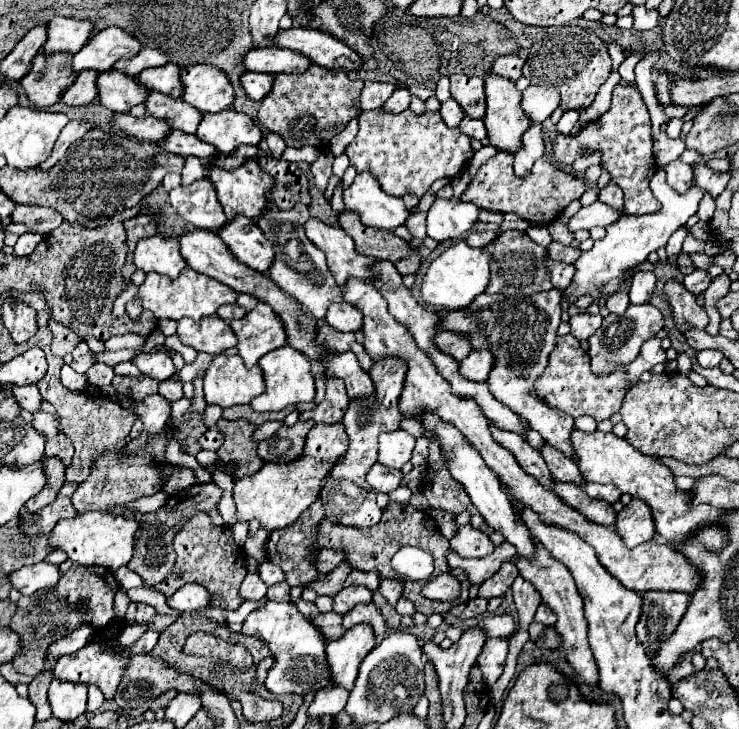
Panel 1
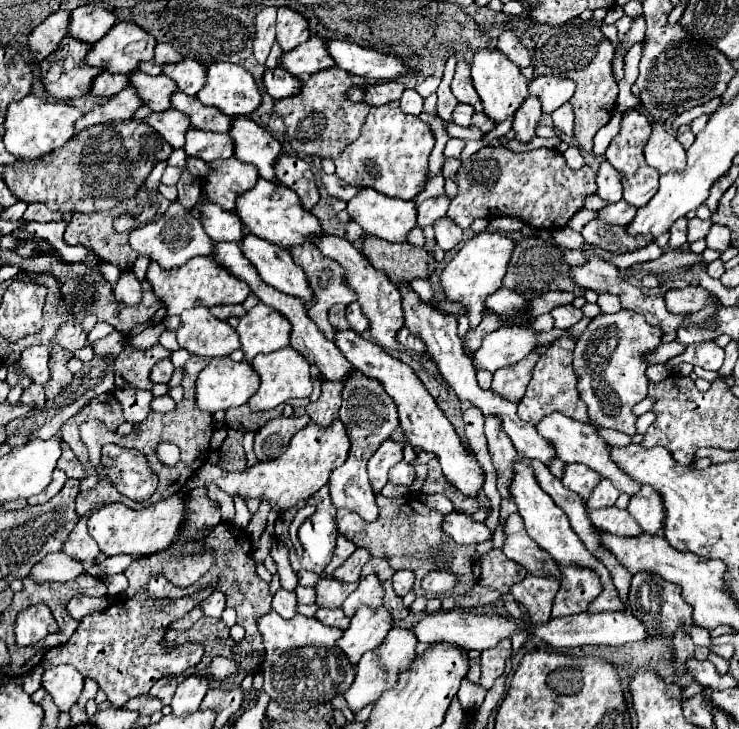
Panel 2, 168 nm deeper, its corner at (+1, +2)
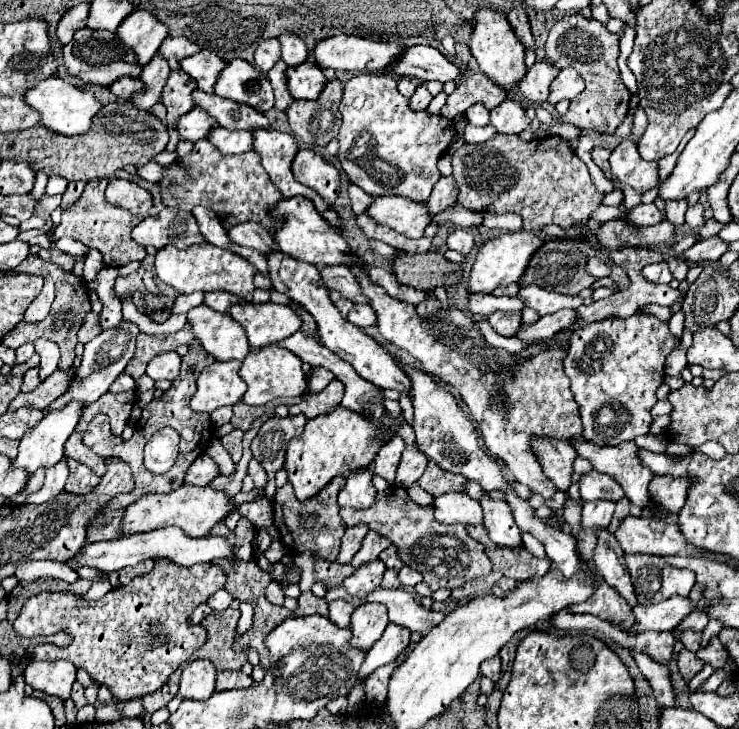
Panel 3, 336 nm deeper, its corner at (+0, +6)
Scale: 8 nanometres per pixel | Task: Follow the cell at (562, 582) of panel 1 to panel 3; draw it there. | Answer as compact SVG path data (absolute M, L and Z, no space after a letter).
M483 496L481 500L483 506L483 518L485 518L485 528L489 530L489 538L497 546L507 546L507 548L523 548L521 540L521 530L515 524L515 518L511 518L511 508L503 500L493 500Z

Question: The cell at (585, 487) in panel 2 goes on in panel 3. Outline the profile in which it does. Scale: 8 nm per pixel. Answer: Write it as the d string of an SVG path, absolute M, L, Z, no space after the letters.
M591 470L579 478L579 492L585 502L599 500L599 498L617 502L625 496L623 488L613 478L609 478L607 474L601 474L597 470Z

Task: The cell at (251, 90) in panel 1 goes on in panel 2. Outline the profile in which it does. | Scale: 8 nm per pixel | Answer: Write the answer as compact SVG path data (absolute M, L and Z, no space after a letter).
M274 68L274 70L266 70L264 86L274 100L280 100L280 98L296 96L302 88L302 80L296 78L294 74L288 74L284 68Z

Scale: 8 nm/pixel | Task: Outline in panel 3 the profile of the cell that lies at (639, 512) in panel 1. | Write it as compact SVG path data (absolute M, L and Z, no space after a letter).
M655 476L649 482L651 508L641 510L641 518L669 518L683 508L689 490L689 478Z

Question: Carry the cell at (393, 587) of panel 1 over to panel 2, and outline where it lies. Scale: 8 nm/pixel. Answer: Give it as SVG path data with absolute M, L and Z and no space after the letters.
M400 570L392 576L394 580L394 592L398 596L406 596L410 590L412 590L412 584L414 584L414 574L410 570Z

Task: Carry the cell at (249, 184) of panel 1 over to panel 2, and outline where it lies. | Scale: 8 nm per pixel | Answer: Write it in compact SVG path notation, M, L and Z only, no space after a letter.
M260 178L252 190L238 196L236 214L242 218L242 224L248 228L250 234L256 234L258 238L264 238L266 242L276 244L284 250L290 250L294 246L302 246L304 242L314 244L314 238L324 234L318 218L312 212L306 212L302 208L298 194L294 194L294 190L290 190L282 184L266 182L264 178Z

